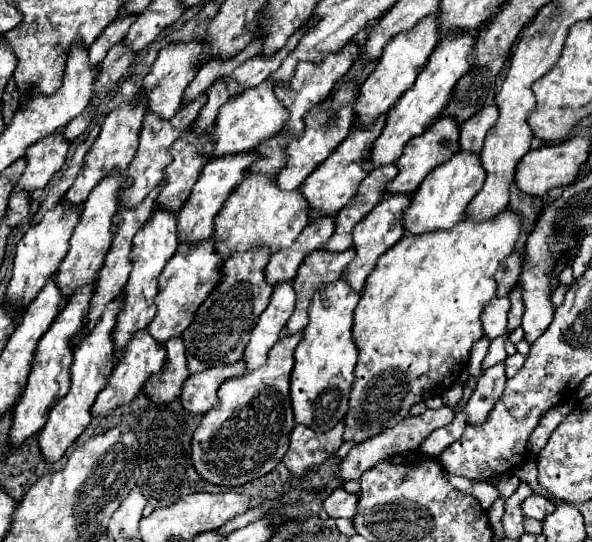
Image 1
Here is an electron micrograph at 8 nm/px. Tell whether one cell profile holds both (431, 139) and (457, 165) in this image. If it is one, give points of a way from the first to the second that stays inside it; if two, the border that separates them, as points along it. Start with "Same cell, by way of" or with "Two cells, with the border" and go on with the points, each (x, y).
Two cells, with the border (411, 195), (416, 193), (424, 178), (434, 168), (445, 164), (459, 151)

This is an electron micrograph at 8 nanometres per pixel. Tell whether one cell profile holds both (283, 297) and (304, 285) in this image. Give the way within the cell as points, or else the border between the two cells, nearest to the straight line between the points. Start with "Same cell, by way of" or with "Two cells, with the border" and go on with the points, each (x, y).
Two cells, with the border (281, 337), (284, 326), (294, 313), (295, 308), (296, 293), (291, 283)

